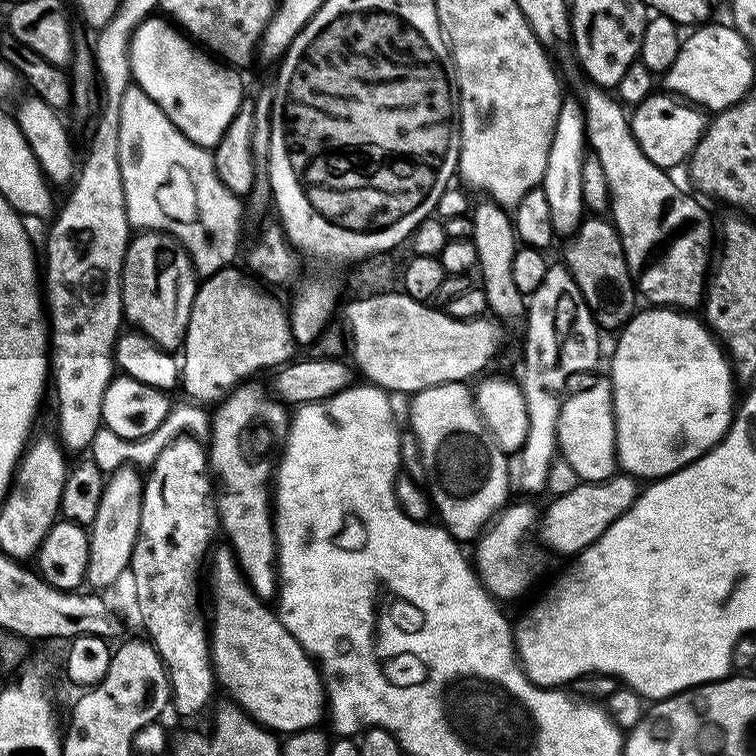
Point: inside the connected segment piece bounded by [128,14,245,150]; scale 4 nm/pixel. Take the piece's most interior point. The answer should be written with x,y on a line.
198,95

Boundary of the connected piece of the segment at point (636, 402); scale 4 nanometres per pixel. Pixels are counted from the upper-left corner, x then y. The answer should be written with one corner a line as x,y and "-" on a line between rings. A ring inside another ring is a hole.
648,306
645,309
645,312
637,311
619,333
620,341
612,352
610,379
612,405
616,411
616,459
619,467
633,478
655,482
693,464
724,439
730,416
724,413
716,396
728,388
730,364
713,333
703,323
700,325
692,314
671,306

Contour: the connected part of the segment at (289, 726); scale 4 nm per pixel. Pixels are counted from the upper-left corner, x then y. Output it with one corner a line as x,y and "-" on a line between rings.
213,549
208,562
206,580
208,586
208,600
212,602
214,610
214,624
210,628
211,665
215,681
220,685
228,684
228,692
235,703
257,724
271,730
273,733
291,734
304,729
315,729
320,723
320,715
326,712
326,697
324,683
320,671
304,647
284,629
277,613
258,599
259,595
245,580
241,567
234,557
233,551

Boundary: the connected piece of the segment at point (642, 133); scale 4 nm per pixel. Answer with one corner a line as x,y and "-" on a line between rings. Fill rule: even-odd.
671,94
663,95
650,95
642,103
635,105
630,123
638,146
642,146
642,154
646,154
646,158
650,158
654,166
673,170
672,168
678,167
680,163
681,167
699,146
706,129
706,116
701,109

